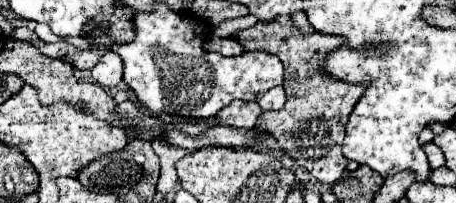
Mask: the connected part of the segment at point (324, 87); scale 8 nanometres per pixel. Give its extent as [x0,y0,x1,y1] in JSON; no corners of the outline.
[236,16,368,182]

